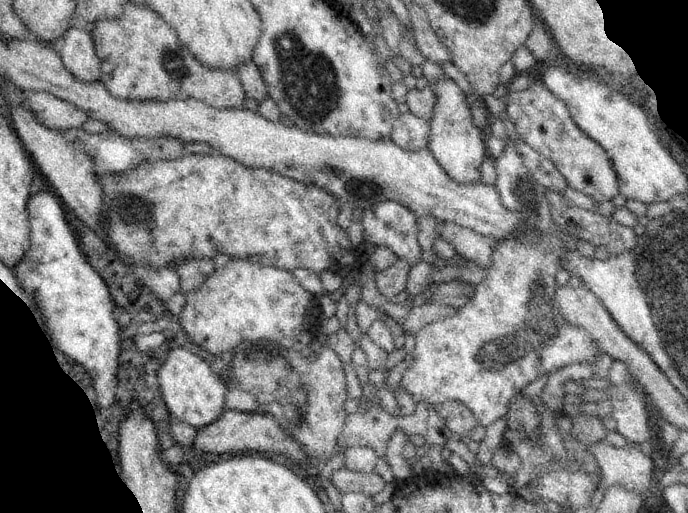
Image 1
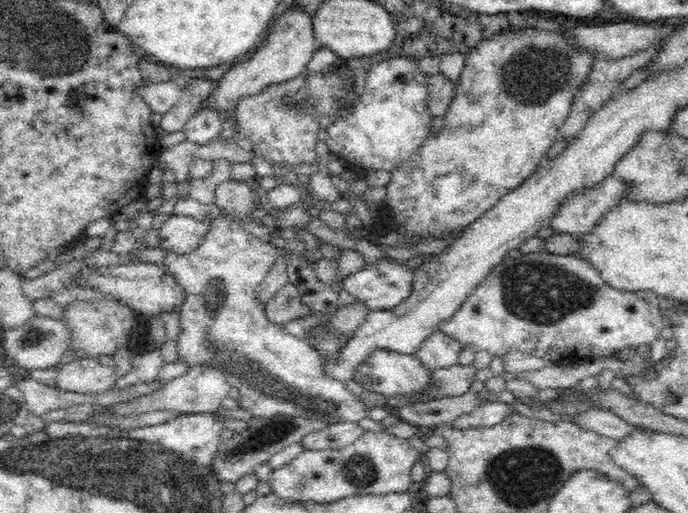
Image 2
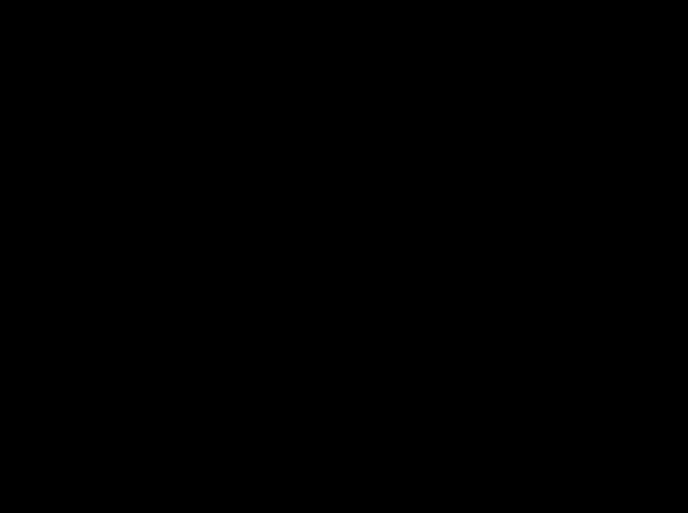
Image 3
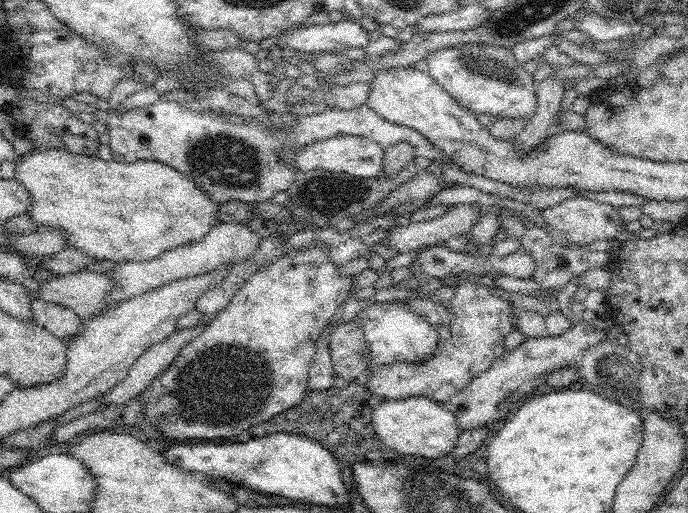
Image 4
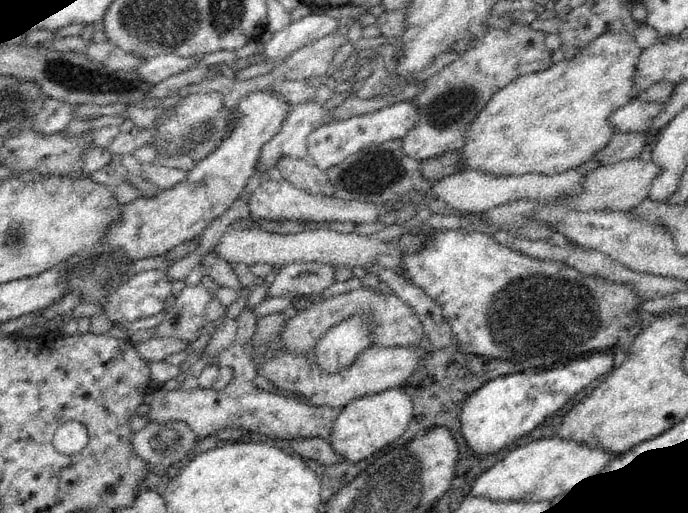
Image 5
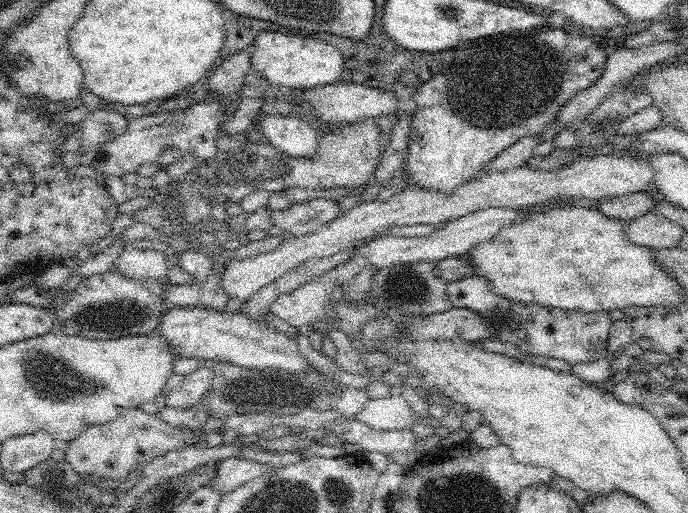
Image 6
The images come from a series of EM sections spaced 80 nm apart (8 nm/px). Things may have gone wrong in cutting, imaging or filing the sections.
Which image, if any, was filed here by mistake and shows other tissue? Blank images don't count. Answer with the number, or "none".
none

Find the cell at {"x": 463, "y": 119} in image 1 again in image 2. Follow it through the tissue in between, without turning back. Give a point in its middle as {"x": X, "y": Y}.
{"x": 388, "y": 374}

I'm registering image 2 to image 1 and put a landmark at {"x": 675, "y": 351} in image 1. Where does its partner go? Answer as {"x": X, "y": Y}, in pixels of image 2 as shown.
{"x": 116, "y": 447}

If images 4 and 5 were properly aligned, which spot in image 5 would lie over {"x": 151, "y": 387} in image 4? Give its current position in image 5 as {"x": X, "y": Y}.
{"x": 604, "y": 286}

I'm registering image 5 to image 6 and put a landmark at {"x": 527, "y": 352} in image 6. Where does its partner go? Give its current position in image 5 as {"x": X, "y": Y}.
{"x": 458, "y": 64}

